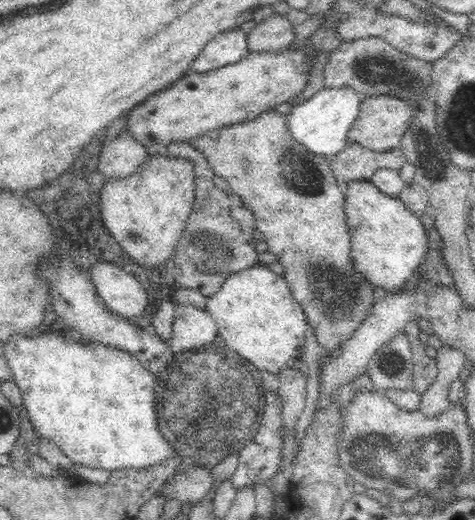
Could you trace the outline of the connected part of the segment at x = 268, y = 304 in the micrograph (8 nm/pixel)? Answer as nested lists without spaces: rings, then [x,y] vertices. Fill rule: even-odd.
[[[258,263],[227,276],[221,289],[206,298],[206,310],[217,324],[217,331],[225,344],[252,361],[262,372],[276,374],[283,365],[299,364],[298,357],[304,344],[306,315],[301,304],[295,301],[286,278],[275,274],[268,265]]]

